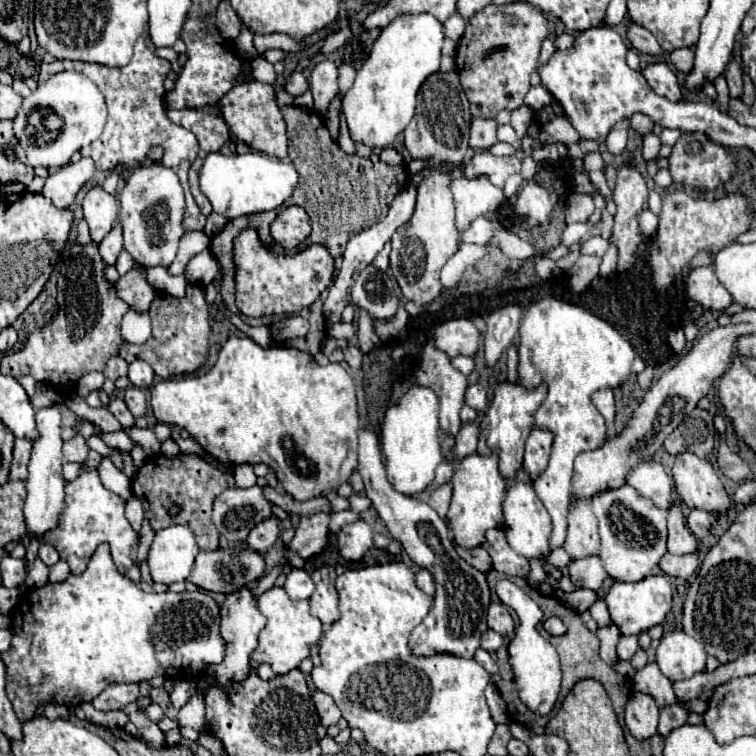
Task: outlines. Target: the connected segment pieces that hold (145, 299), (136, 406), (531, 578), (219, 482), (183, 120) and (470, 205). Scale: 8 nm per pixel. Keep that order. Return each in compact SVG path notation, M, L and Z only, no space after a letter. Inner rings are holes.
M134 267L124 277L120 277L120 281L116 283L116 291L124 301L128 301L130 307L138 311L146 311L152 303L152 297L156 295L156 291L146 281L144 267Z
M128 387L124 393L124 401L134 417L142 417L146 413L146 395L138 387Z
M532 559L530 561L530 575L528 575L528 583L538 589L538 585L544 581L546 571L544 571L544 559Z
M156 455L146 461L146 465L138 471L132 489L136 497L144 503L146 517L152 523L152 529L164 529L172 523L186 523L198 541L200 549L212 551L218 547L218 531L212 525L212 503L214 499L228 487L234 487L234 477L230 473L222 473L216 467L212 467L208 461L204 461L200 455L184 455L170 459L166 455ZM170 507L180 507L180 513L176 517L170 517Z
M166 109L166 115L172 123L192 131L196 135L198 143L200 143L200 151L198 151L198 156L192 163L192 169L190 169L190 189L192 189L192 195L194 195L200 211L204 215L210 215L212 205L210 205L208 197L200 191L198 175L200 175L200 169L202 169L202 163L204 163L206 155L212 153L212 151L220 151L220 147L224 147L224 143L228 143L230 131L224 123L224 119L210 113L210 111L202 111L202 109Z
M456 177L450 185L456 205L456 227L462 235L470 223L484 215L488 209L500 207L504 201L502 189L496 189L486 177L480 179L464 179Z

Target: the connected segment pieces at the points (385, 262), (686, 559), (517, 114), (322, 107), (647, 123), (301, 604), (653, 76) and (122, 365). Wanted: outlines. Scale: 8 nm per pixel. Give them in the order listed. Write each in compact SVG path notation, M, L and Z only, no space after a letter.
M390 241L386 243L384 248L376 255L376 259L372 261L372 265L376 265L378 269L382 269L382 271L388 271L389 268L389 255L391 251Z
M666 553L660 561L660 569L672 577L680 577L680 579L690 579L694 575L694 571L698 569L698 553L690 553L690 555L672 555Z
M522 105L522 107L518 107L518 109L514 109L514 111L512 111L510 125L514 127L514 131L518 133L518 137L520 137L520 139L526 135L526 129L530 127L532 117L534 117L534 111L532 111L532 109L528 109L526 105Z
M324 59L314 67L310 79L310 91L314 95L314 109L324 117L330 101L338 93L338 67L334 61Z
M634 113L630 125L632 125L640 135L646 135L646 133L650 133L650 131L654 129L654 121L652 121L648 115L642 115L642 113Z
M272 587L258 599L258 611L268 619L258 637L258 663L268 663L276 675L284 675L310 657L310 647L322 635L322 623L308 609L308 601L292 601L282 587Z
M654 63L648 65L644 71L644 77L648 81L648 85L662 97L670 99L670 101L680 101L682 99L682 89L678 83L678 77L674 75L674 71L666 65L666 63Z
M112 357L104 369L104 375L112 381L116 381L122 375L128 375L128 363L122 357Z

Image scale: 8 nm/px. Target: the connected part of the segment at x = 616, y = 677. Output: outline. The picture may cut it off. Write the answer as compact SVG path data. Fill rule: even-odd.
M544 597L544 617L550 617L550 615L560 617L564 621L564 625L568 627L566 635L554 637L554 647L558 651L558 655L560 655L560 665L562 665L562 675L564 675L562 677L562 689L566 689L566 693L568 693L572 689L572 685L576 681L580 681L580 679L596 679L596 681L600 681L608 691L608 697L610 697L610 701L612 701L612 705L616 709L616 715L618 715L618 721L620 721L620 725L624 729L626 739L634 739L624 727L624 705L628 701L628 683L630 681L626 677L622 677L614 667L606 665L600 659L600 655L598 655L598 637L584 627L584 623L580 619L580 613L576 613L574 609L564 607L564 603L560 603L556 597Z

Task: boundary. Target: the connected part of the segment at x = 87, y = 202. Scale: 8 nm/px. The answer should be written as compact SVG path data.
M94 185L88 189L84 201L84 219L88 221L90 227L90 237L92 241L100 243L104 235L118 223L118 201L114 195L106 193L100 185Z

